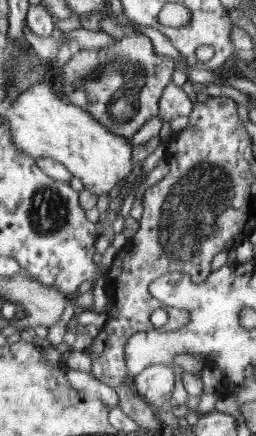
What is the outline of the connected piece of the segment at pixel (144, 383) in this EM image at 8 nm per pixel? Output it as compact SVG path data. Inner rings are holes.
M169 365L147 366L135 376L135 385L141 397L147 398L160 408L165 402L172 402L174 371Z

